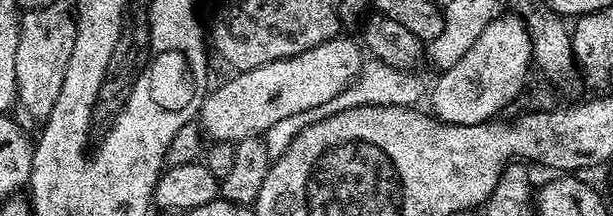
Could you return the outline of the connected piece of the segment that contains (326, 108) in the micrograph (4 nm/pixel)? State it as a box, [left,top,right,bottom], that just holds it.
[264,58,424,159]

